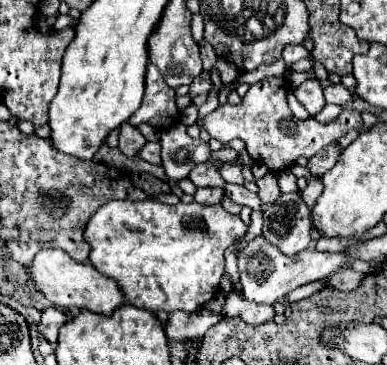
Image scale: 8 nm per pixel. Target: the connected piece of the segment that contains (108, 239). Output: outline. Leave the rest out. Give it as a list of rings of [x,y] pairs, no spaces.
[[[110,201],[102,205],[86,223],[84,239],[90,245],[88,261],[102,275],[116,281],[124,299],[148,311],[186,311],[194,313],[218,295],[220,279],[224,273],[224,251],[236,239],[246,235],[246,225],[240,215],[228,213],[222,205],[178,203],[164,205],[158,201]]]

